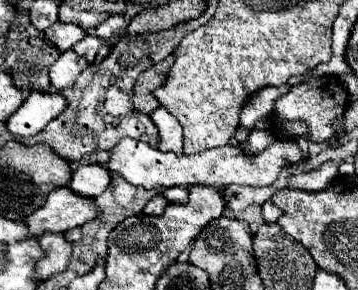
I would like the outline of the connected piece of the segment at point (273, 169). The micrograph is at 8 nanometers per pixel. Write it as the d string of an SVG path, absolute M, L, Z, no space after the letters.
M123 138L115 148L111 150L111 158L107 160L107 168L111 172L121 174L129 184L143 186L143 188L173 188L173 186L227 186L227 184L247 184L247 186L269 186L277 180L283 166L291 166L301 162L301 150L297 144L281 142L277 140L263 152L255 156L245 156L239 146L223 146L223 148L211 148L209 152L197 154L197 156L175 156L173 152L159 152L157 148L151 148L149 144L135 140L135 138Z

